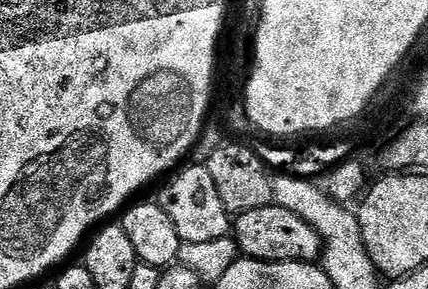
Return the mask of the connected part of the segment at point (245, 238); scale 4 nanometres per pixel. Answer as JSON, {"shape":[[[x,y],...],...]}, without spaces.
{"shape":[[[277,205],[253,208],[238,215],[233,222],[233,237],[240,255],[256,258],[258,262],[310,262],[320,261],[323,253],[321,236],[297,212]]]}

